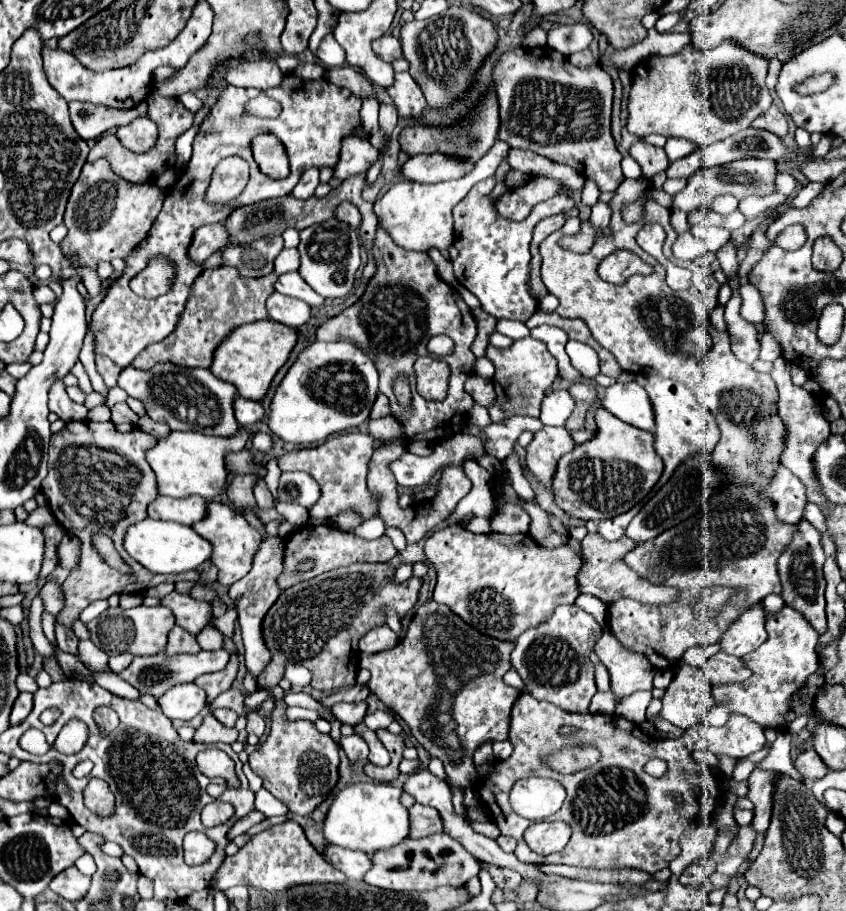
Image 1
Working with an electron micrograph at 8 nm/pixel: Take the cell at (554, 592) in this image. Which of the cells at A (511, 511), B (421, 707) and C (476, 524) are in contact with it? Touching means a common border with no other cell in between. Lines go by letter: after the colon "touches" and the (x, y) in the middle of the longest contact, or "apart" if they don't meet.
A: touches (509, 534)
B: touches (469, 623)
C: touches (473, 532)

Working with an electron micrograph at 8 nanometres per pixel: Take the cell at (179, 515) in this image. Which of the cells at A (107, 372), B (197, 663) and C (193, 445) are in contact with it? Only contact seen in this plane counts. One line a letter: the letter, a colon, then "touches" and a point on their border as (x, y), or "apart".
A: apart
B: apart
C: touches (184, 497)

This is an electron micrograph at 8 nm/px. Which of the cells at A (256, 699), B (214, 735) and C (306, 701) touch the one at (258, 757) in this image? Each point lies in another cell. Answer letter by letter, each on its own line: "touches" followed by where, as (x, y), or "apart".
A: touches (266, 690)
B: apart
C: touches (283, 699)

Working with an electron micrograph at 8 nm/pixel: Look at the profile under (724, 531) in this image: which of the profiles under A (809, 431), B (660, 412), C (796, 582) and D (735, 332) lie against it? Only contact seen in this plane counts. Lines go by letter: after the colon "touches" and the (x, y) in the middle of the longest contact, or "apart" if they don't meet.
A: touches (778, 416)
B: touches (677, 381)
C: touches (780, 555)
D: touches (743, 361)

